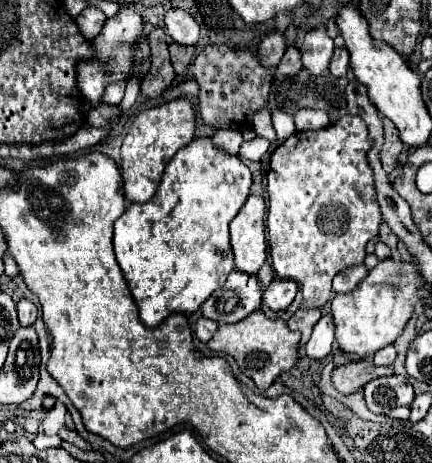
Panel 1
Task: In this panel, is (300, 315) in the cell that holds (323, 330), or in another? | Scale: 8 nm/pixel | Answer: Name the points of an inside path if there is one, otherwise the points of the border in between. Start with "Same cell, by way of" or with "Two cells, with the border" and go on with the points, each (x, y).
Two cells, with the border (302, 351), (305, 347), (305, 344), (309, 341), (309, 338), (311, 337), (313, 326), (317, 324), (317, 322), (321, 319), (322, 316)

